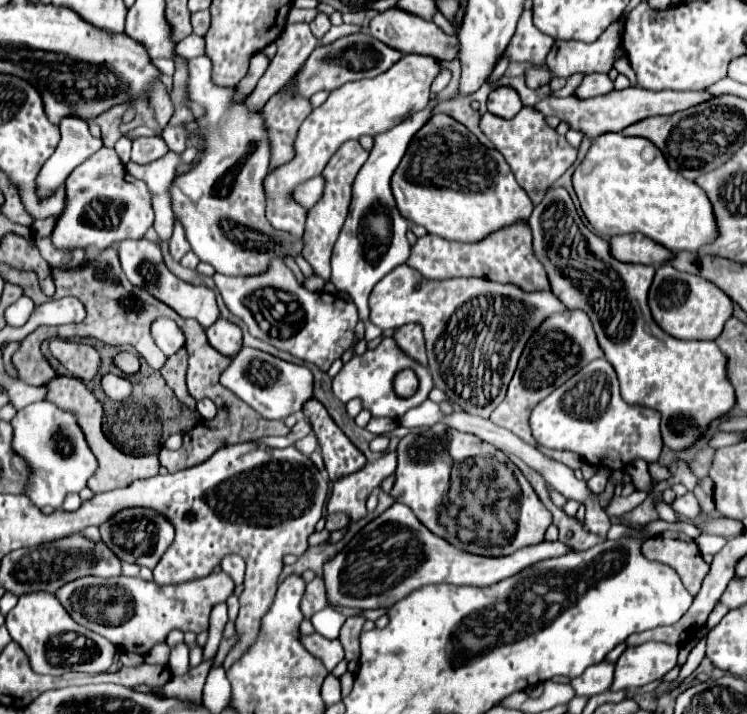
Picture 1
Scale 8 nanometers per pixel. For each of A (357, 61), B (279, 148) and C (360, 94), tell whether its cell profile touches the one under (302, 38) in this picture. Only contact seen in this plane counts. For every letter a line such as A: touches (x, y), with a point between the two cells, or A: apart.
A: touches (304, 62)
B: touches (269, 99)
C: apart

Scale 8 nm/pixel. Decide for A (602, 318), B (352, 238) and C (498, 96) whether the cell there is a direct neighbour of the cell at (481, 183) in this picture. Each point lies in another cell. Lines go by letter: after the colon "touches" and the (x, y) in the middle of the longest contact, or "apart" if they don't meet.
A: touches (531, 213)
B: touches (396, 169)
C: apart

